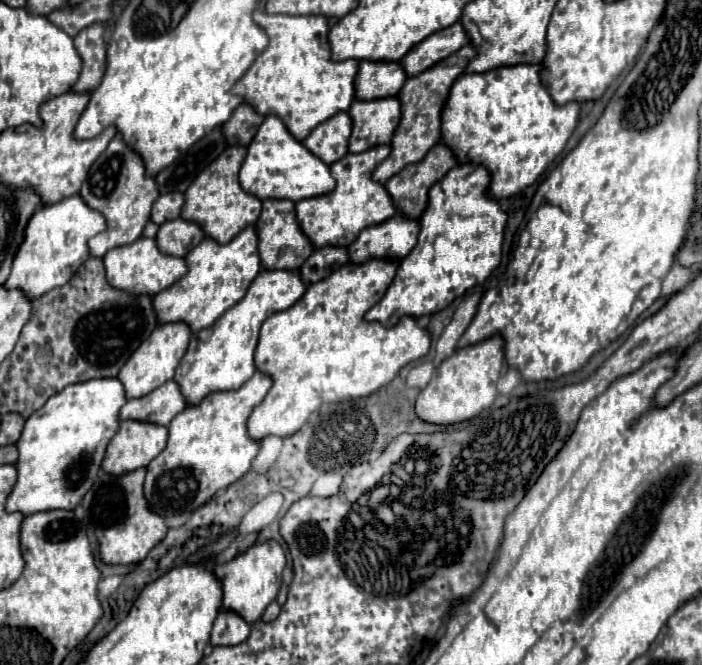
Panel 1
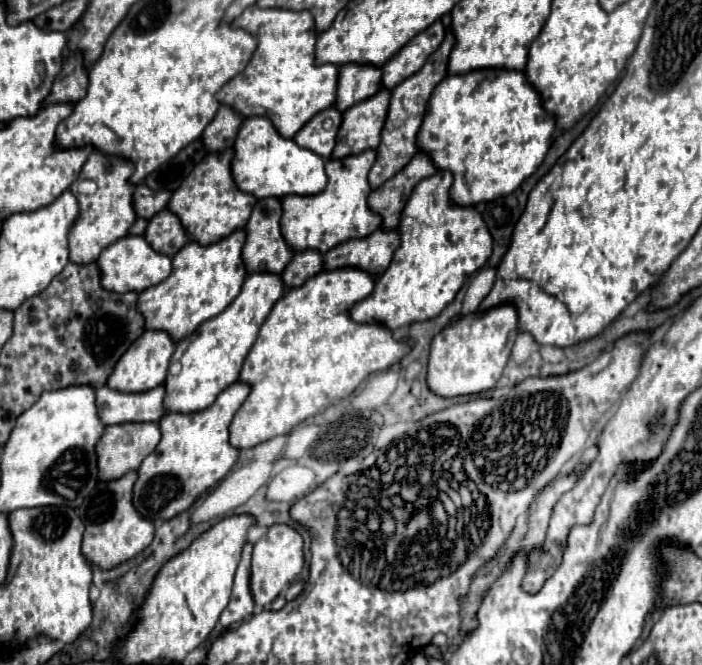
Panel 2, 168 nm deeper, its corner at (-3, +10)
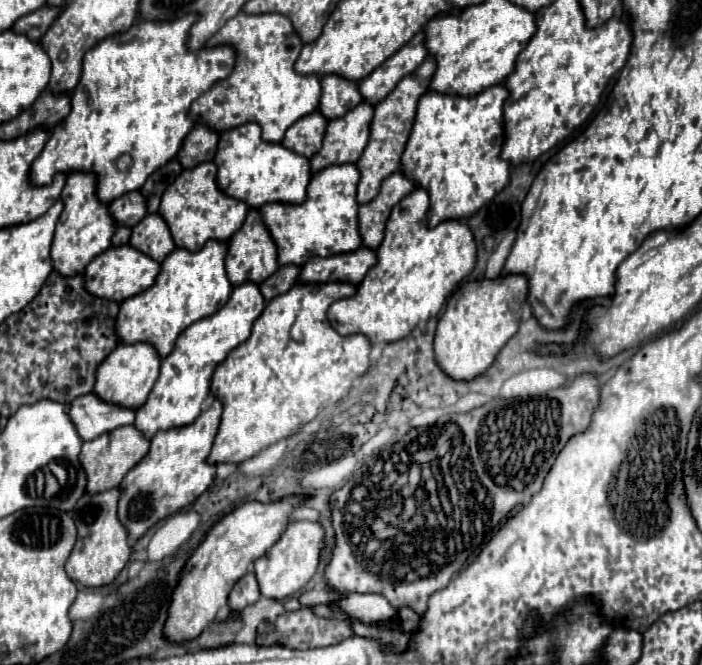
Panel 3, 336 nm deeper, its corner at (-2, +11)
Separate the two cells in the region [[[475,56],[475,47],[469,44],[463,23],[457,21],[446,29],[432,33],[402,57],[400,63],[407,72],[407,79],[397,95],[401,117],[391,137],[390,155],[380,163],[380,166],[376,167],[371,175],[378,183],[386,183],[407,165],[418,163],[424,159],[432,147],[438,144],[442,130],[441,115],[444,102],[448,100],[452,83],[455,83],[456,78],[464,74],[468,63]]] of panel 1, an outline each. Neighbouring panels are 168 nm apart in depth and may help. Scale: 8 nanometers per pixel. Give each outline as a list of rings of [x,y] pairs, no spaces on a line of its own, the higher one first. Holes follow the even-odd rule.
[[[457,21],[446,29],[432,33],[427,39],[412,47],[412,50],[402,57],[400,63],[407,72],[407,78],[410,78],[420,75],[467,44],[469,44],[467,32],[464,31],[463,23]]]
[[[471,44],[463,45],[459,51],[455,51],[440,63],[429,67],[426,71],[407,78],[398,92],[401,117],[396,126],[396,130],[391,137],[389,144],[390,155],[384,159],[380,166],[376,167],[372,178],[378,183],[386,183],[393,175],[402,171],[404,167],[412,163],[418,163],[424,159],[428,151],[435,147],[440,141],[441,136],[441,115],[444,108],[444,102],[448,100],[448,93],[451,91],[452,83],[456,78],[464,74],[468,63],[476,56],[475,47]]]

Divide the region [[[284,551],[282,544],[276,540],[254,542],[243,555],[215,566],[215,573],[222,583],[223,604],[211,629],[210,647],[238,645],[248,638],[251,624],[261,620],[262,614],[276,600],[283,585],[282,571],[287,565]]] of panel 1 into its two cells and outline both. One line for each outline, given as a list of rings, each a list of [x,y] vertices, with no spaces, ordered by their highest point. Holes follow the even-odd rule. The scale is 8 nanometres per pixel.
[[[276,540],[254,542],[243,555],[236,556],[228,563],[215,566],[215,573],[221,580],[223,588],[223,609],[235,611],[249,624],[261,620],[268,605],[276,600],[281,589],[282,571],[287,565],[286,553],[282,544]]]
[[[223,609],[216,616],[211,629],[210,647],[243,643],[250,634],[251,624],[235,611]]]

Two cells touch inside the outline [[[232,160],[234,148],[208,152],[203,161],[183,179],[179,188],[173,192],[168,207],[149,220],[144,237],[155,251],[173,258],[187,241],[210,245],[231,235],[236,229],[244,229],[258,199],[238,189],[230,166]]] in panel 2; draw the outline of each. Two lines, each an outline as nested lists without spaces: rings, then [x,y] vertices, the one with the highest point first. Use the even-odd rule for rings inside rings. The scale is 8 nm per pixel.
[[[234,148],[208,152],[203,161],[193,168],[189,176],[185,177],[179,188],[173,192],[166,207],[179,217],[190,240],[201,245],[210,245],[231,235],[236,229],[244,229],[257,203],[258,199],[255,196],[238,189],[230,166],[232,160]]]
[[[166,208],[149,220],[144,237],[155,251],[171,258],[190,241],[179,217]]]

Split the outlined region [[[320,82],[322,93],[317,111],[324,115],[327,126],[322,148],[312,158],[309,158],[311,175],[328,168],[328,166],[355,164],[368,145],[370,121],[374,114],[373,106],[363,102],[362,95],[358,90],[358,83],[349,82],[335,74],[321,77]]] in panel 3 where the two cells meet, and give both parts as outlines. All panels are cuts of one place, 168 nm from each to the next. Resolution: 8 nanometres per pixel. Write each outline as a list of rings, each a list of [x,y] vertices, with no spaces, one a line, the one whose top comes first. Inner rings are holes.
[[[335,74],[321,77],[320,82],[322,93],[317,111],[321,112],[327,121],[341,118],[363,102],[358,83],[349,82]]]
[[[360,102],[341,118],[327,121],[322,148],[309,158],[311,175],[328,166],[355,164],[368,145],[373,114],[373,106]]]

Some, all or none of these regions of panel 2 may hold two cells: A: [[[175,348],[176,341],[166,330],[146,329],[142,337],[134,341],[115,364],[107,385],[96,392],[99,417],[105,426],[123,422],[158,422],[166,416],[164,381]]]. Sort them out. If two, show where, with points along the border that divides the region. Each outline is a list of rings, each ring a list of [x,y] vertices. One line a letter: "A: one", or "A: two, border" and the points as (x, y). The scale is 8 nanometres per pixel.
A: two, border (163, 384), (158, 384), (153, 388), (140, 392), (125, 392), (105, 386)

